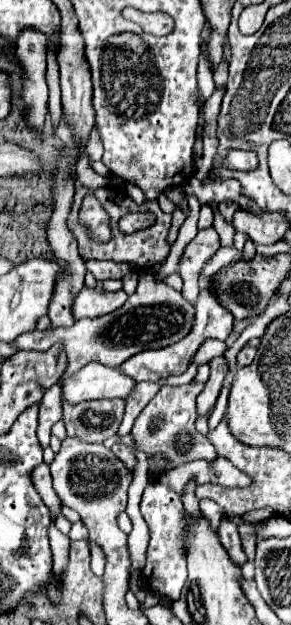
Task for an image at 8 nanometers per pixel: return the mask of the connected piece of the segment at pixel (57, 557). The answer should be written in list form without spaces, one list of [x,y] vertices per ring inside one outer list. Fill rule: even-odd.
[[[52,514],[52,524],[48,528],[48,538],[50,538],[50,550],[54,556],[54,574],[60,576],[66,568],[68,562],[68,548],[70,548],[70,538],[62,536],[58,528],[54,528],[54,514]]]

